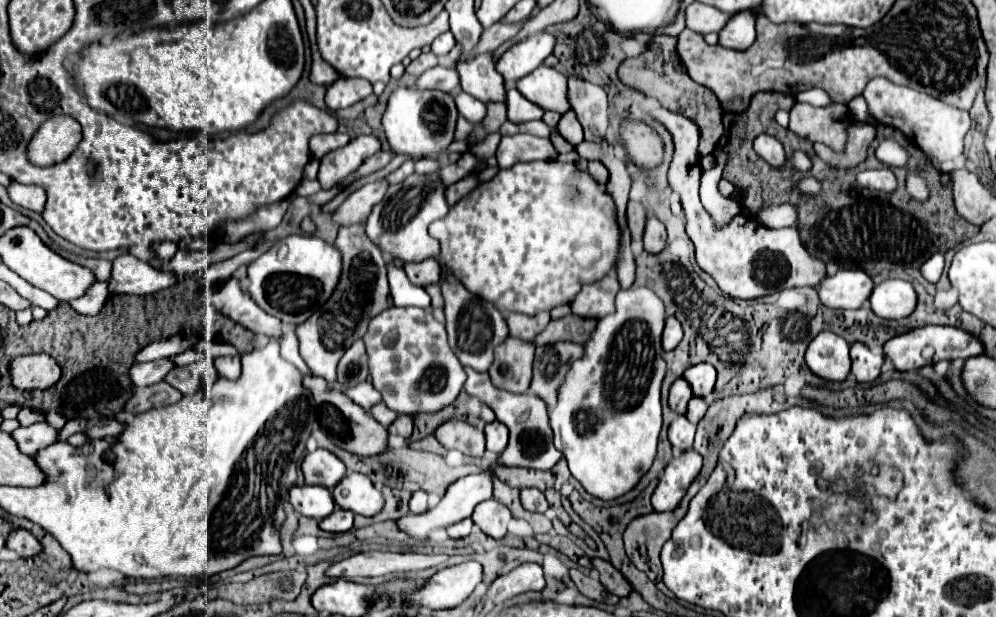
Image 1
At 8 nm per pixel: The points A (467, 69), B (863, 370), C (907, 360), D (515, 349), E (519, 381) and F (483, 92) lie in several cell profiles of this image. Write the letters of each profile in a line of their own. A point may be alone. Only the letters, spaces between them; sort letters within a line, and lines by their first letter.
A F
B
C
D E

